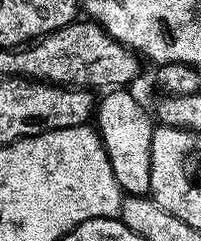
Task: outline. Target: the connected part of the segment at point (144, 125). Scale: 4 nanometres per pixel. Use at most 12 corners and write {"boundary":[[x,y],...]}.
{"boundary":[[128,88],[95,103],[94,126],[125,195],[150,191],[153,115]]}

